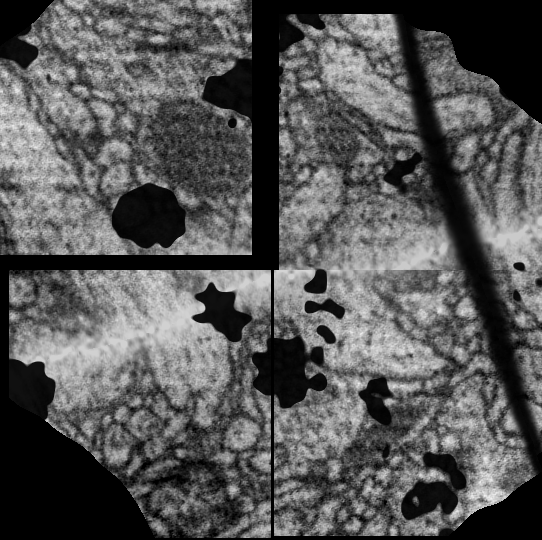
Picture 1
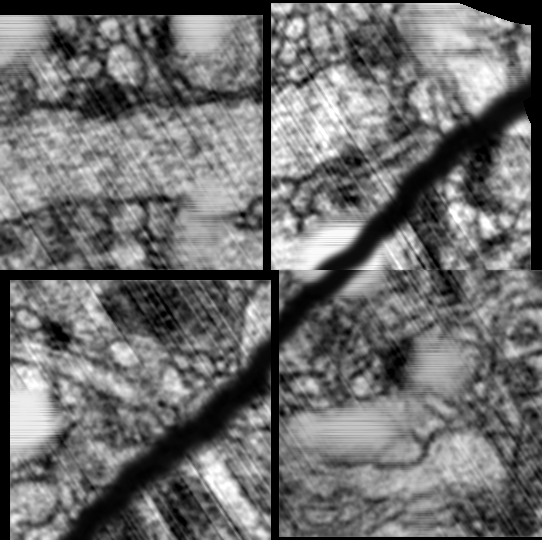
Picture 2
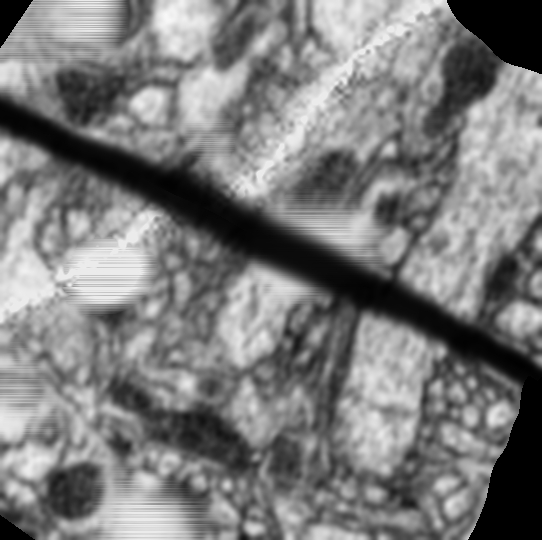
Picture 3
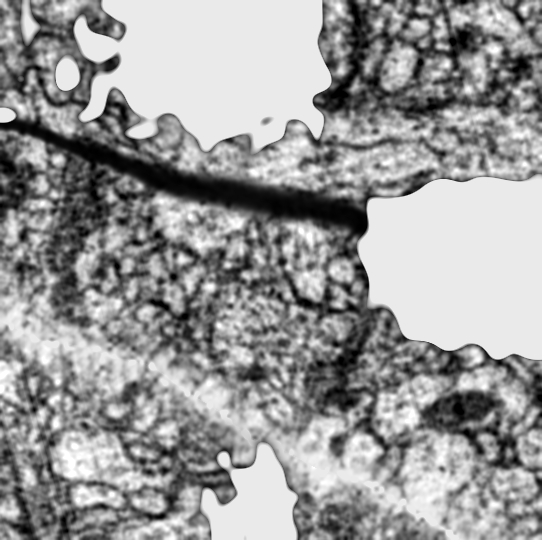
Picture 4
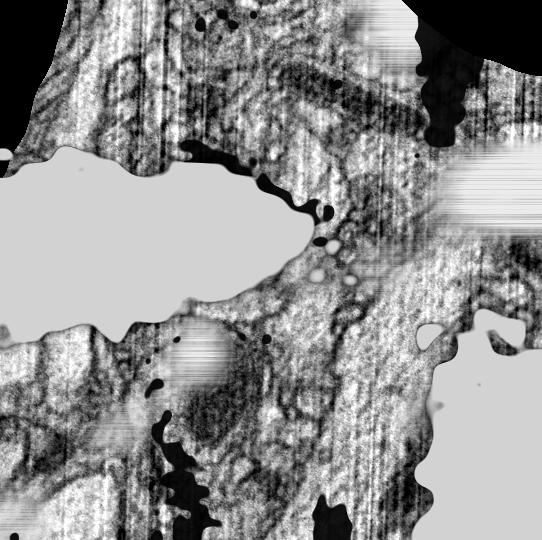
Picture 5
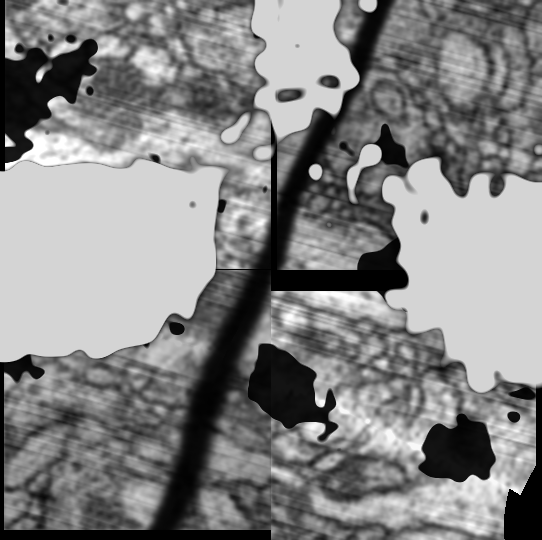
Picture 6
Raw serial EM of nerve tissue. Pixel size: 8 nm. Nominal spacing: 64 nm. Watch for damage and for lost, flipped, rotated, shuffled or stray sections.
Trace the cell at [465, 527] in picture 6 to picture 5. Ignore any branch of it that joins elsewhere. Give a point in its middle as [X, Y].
[126, 22]

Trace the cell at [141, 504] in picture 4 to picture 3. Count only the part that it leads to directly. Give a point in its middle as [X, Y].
[13, 193]

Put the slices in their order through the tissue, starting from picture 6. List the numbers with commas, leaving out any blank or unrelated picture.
6, 1, 5, 2, 3, 4

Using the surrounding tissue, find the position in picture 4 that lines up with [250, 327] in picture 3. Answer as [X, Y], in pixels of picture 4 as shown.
[186, 210]

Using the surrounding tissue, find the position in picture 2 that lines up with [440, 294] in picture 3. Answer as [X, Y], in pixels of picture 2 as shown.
[144, 147]

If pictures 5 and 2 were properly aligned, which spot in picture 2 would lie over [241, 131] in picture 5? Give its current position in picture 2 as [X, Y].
[382, 316]

